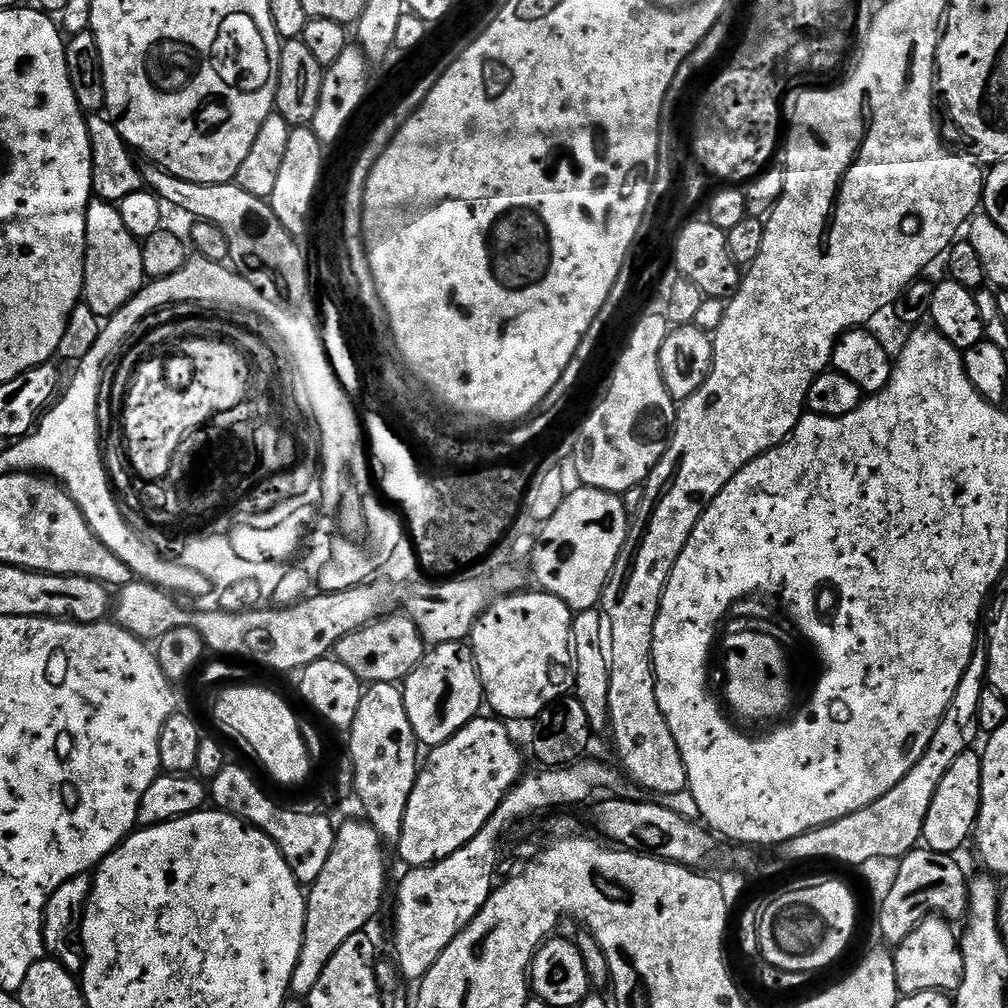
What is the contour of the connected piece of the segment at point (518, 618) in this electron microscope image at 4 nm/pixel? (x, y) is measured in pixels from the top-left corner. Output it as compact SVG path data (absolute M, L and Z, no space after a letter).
M525 590L523 592L513 592L511 596L501 596L493 599L492 603L488 605L488 609L483 612L478 618L478 622L472 628L472 635L470 637L470 647L472 650L472 657L476 660L476 669L480 675L480 681L484 687L484 698L487 707L493 708L497 717L503 718L505 721L513 722L512 720L528 720L528 722L535 721L537 716L542 714L542 710L546 710L548 704L553 704L555 700L561 695L560 688L556 685L556 680L552 677L552 671L563 662L564 659L569 659L570 649L573 647L572 640L572 624L574 612L568 605L563 604L557 596L550 595L549 592L543 590Z

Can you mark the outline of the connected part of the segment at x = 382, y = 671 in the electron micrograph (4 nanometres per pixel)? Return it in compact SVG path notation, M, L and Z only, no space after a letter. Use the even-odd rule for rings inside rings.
M389 614L373 620L371 624L354 630L341 638L334 649L335 659L342 662L342 666L350 666L354 674L365 685L369 684L394 684L399 685L413 670L420 665L426 651L426 641L418 630L418 626L411 618L403 614Z

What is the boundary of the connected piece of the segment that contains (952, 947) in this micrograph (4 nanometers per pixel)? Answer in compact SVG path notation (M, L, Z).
M935 915L923 920L902 943L895 945L897 986L903 995L918 994L926 990L955 994L962 984L963 954L958 947L958 936L952 933L953 925L949 921Z

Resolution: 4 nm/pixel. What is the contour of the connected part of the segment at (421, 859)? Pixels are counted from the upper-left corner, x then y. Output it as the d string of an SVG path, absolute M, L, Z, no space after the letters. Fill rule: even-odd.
M484 714L477 716L475 720L462 726L458 734L454 734L437 748L431 749L427 753L428 761L425 764L423 761L422 767L417 771L416 785L406 806L406 818L398 845L400 856L408 868L424 868L427 864L433 864L442 858L450 858L454 850L466 846L466 842L470 842L470 838L474 838L482 830L487 820L494 814L494 810L497 810L499 804L506 798L508 791L525 774L524 756L508 733L509 725L503 719L487 720L486 716Z

